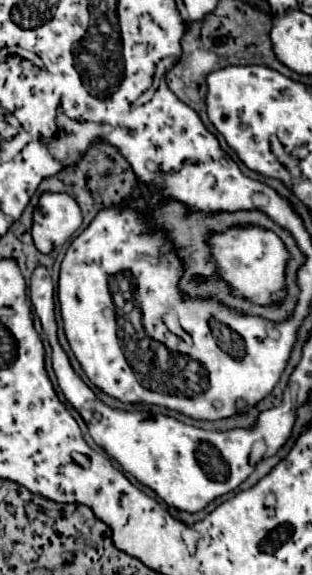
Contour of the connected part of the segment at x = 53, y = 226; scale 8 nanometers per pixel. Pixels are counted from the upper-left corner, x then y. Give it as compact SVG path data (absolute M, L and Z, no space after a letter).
M44 192L32 216L32 238L40 252L66 244L82 224L76 200L64 192Z

